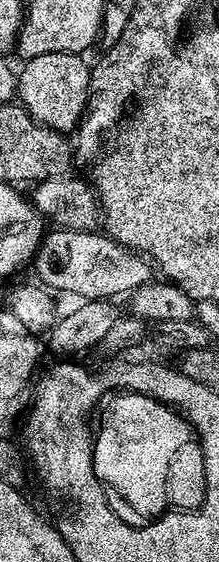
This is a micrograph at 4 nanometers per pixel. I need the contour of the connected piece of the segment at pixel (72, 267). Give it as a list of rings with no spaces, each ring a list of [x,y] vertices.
[[[64,230],[48,231],[35,251],[33,269],[48,289],[56,293],[68,292],[79,296],[80,301],[108,300],[126,297],[143,284],[152,283],[153,265],[142,252],[134,252],[118,244],[112,236],[102,231],[74,232]]]

